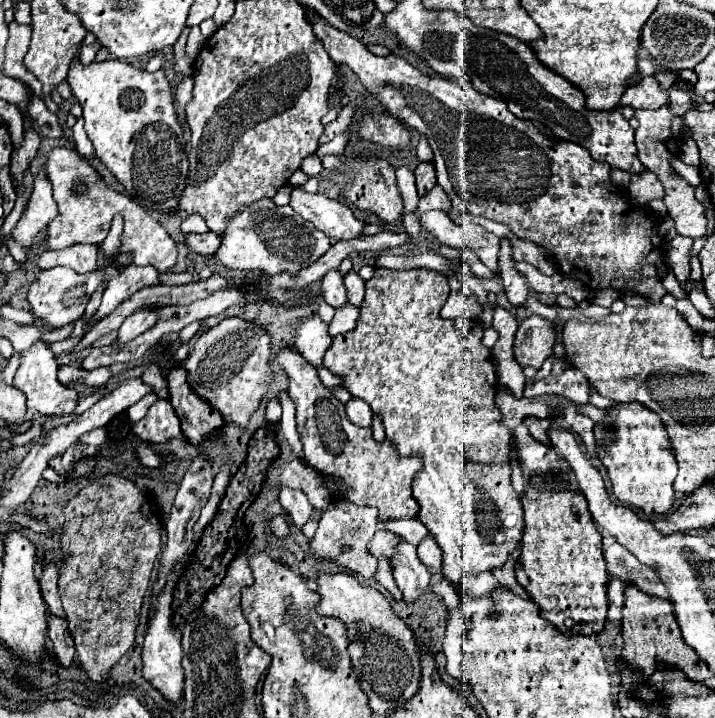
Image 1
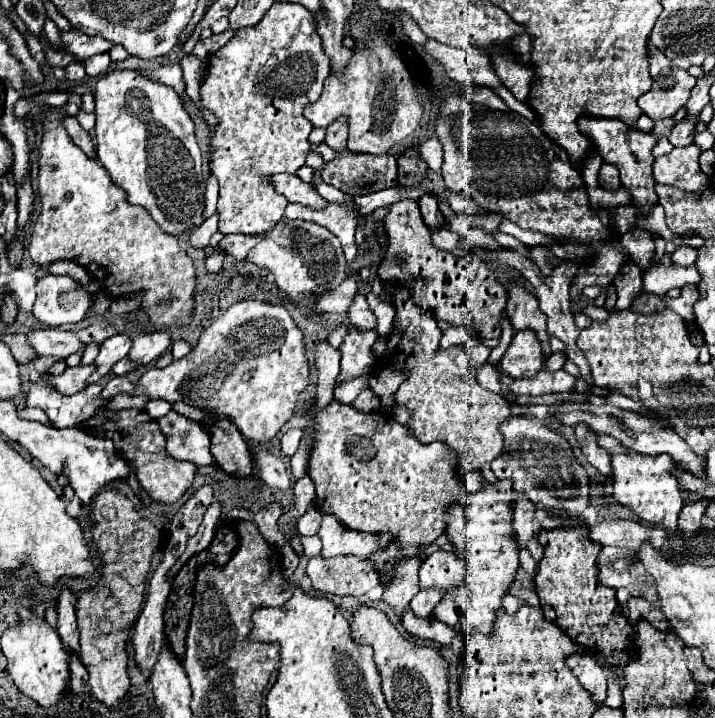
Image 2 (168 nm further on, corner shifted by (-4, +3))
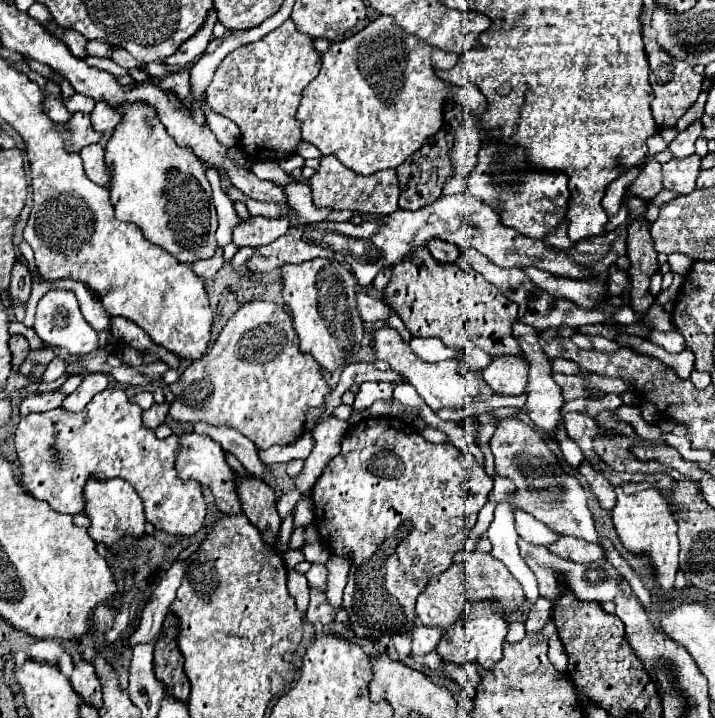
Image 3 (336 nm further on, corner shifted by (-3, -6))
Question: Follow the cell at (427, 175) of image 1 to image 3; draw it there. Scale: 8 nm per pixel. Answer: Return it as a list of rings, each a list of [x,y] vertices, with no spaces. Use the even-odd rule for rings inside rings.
[[[433,239],[429,245],[427,245],[427,249],[431,251],[431,255],[433,255],[433,259],[437,261],[437,263],[455,263],[455,259],[459,257],[459,249],[453,245],[453,243],[445,243],[445,241],[441,241],[441,239]]]

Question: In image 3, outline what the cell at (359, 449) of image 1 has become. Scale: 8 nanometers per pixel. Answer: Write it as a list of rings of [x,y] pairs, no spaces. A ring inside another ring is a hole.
[[[397,417],[365,419],[359,425],[355,425],[353,429],[349,429],[349,435],[343,437],[341,453],[329,461],[329,465],[323,471],[323,475],[317,479],[311,497],[313,497],[313,503],[315,503],[315,527],[317,527],[319,535],[321,535],[321,539],[329,545],[329,549],[335,555],[345,555],[345,557],[351,559],[347,587],[345,587],[345,593],[343,593],[343,609],[347,611],[347,617],[349,617],[349,623],[351,623],[351,629],[353,629],[355,637],[365,637],[365,639],[377,641],[381,635],[367,635],[367,631],[377,631],[377,633],[409,633],[409,631],[413,631],[415,625],[417,625],[415,623],[415,619],[417,619],[415,617],[415,603],[417,603],[419,593],[423,591],[423,587],[427,587],[427,583],[431,581],[433,575],[439,575],[439,573],[447,571],[447,567],[453,565],[453,555],[464,550],[465,539],[469,537],[471,529],[477,523],[477,513],[475,513],[475,519],[467,519],[467,511],[465,511],[465,499],[467,499],[467,489],[465,489],[465,451],[457,449],[453,443],[443,443],[443,445],[429,443],[421,435],[417,435],[417,431],[411,425],[407,425],[405,421],[401,421]],[[393,487],[395,487],[395,491],[399,491],[399,503],[403,503],[403,515],[407,515],[407,523],[405,523],[405,519],[403,521],[397,519],[397,513],[389,513],[389,497],[395,497],[393,495]]]

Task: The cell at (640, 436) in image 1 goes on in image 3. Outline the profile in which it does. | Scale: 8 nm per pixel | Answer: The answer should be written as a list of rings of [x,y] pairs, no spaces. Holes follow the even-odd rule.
[[[615,487],[617,505],[611,511],[613,527],[623,547],[635,555],[647,555],[651,559],[651,567],[655,569],[655,583],[669,593],[677,575],[677,555],[679,555],[679,539],[677,539],[677,521],[671,515],[671,509],[665,497],[657,489],[643,489],[633,495],[625,495],[621,487]]]

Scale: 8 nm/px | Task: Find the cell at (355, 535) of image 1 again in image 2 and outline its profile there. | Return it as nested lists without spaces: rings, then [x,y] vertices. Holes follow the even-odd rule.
[[[318,554],[310,558],[306,574],[316,590],[338,596],[360,596],[382,582],[380,574],[376,574],[376,568],[372,568],[372,562],[368,562],[366,556],[324,558]]]

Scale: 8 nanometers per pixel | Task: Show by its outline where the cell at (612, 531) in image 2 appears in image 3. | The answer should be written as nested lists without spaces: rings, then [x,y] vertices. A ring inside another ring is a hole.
[[[559,537],[547,549],[551,553],[559,555],[561,559],[571,559],[575,563],[593,563],[593,561],[603,559],[603,555],[605,555],[601,545],[593,545],[593,543],[587,543],[577,537]]]

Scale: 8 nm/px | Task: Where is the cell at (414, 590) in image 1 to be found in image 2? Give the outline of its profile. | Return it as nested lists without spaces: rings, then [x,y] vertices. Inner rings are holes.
[[[420,590],[420,592],[412,598],[410,608],[412,608],[412,612],[414,612],[416,616],[426,618],[426,616],[432,616],[432,610],[434,610],[434,606],[440,602],[440,598],[442,598],[440,590]]]

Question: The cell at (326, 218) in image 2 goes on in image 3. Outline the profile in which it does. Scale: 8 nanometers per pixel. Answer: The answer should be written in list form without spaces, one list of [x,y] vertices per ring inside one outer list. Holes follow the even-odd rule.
[[[287,183],[287,185],[281,185],[281,189],[287,193],[287,201],[289,205],[297,211],[299,219],[305,221],[305,223],[311,223],[311,221],[323,221],[331,209],[317,209],[311,201],[311,189],[309,185],[305,183]]]

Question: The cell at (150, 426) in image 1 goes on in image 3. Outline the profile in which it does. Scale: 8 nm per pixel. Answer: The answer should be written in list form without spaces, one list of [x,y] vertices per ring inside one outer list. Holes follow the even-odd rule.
[[[197,433],[183,435],[175,467],[177,467],[177,473],[179,473],[181,479],[195,479],[201,485],[209,487],[215,495],[217,507],[223,513],[229,513],[229,515],[239,515],[241,513],[241,501],[239,501],[239,495],[237,495],[237,475],[227,465],[221,445],[215,443],[209,435],[197,435]]]

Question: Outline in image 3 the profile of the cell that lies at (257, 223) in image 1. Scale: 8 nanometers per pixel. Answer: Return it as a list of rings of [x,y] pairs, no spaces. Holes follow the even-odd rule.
[[[313,259],[301,265],[283,265],[281,277],[285,283],[283,299],[291,309],[301,351],[311,353],[311,357],[325,371],[333,373],[345,367],[345,361],[361,347],[365,337],[365,325],[359,319],[359,311],[355,311],[357,279],[345,265],[329,259]]]

